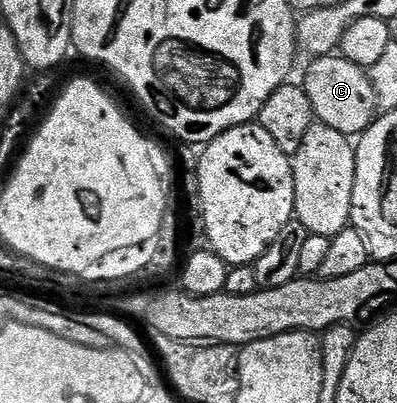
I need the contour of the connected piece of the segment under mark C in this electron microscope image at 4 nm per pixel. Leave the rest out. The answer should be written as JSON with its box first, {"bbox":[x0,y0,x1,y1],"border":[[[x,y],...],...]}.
{"bbox":[303,55,379,137],"border":[[[318,55],[305,71],[303,86],[311,103],[313,118],[323,125],[331,125],[331,129],[339,129],[339,133],[350,137],[360,137],[364,131],[378,118],[379,108],[375,89],[369,80],[366,68],[347,61],[344,55]]]}

